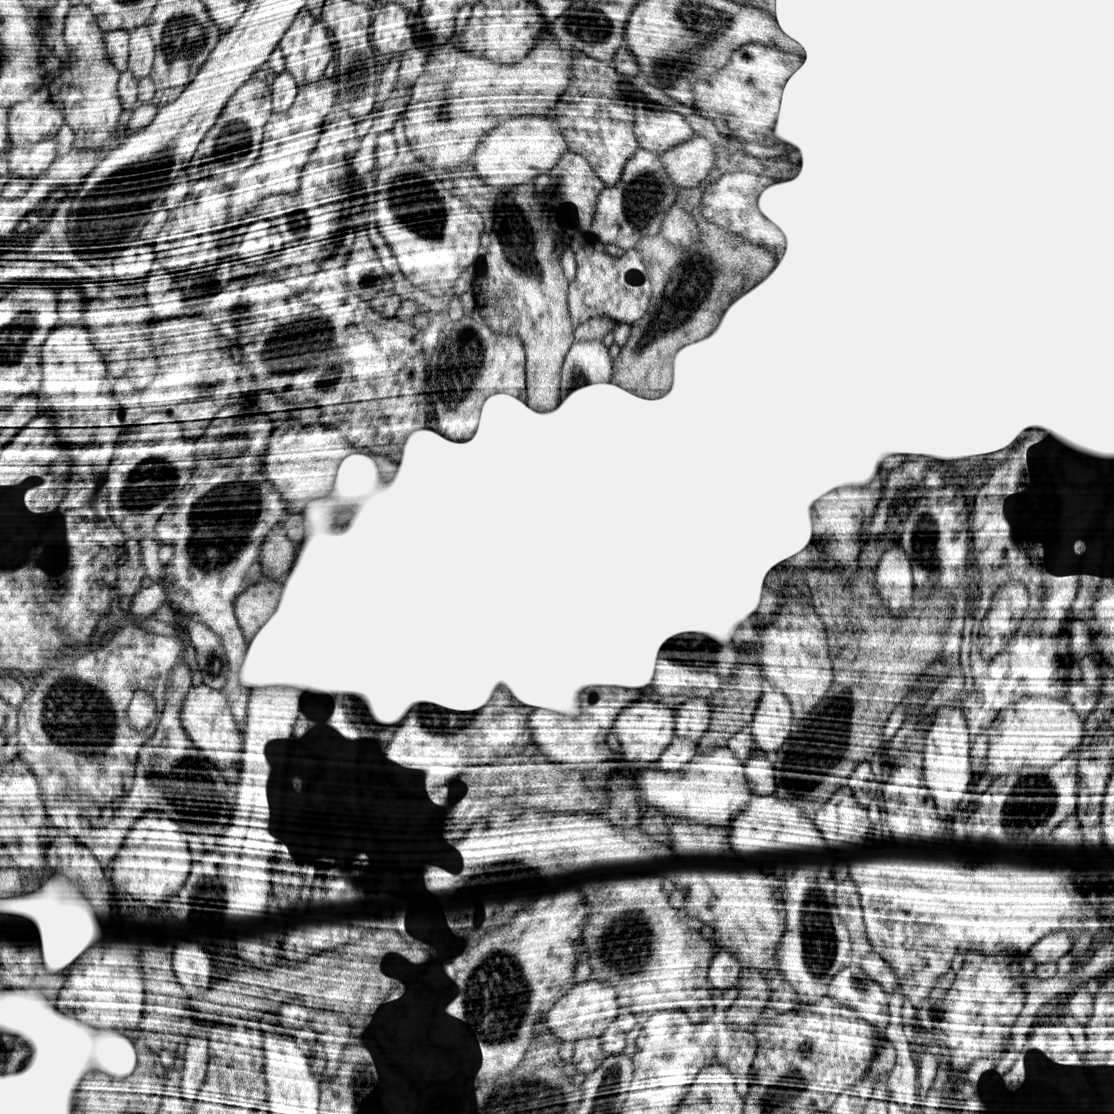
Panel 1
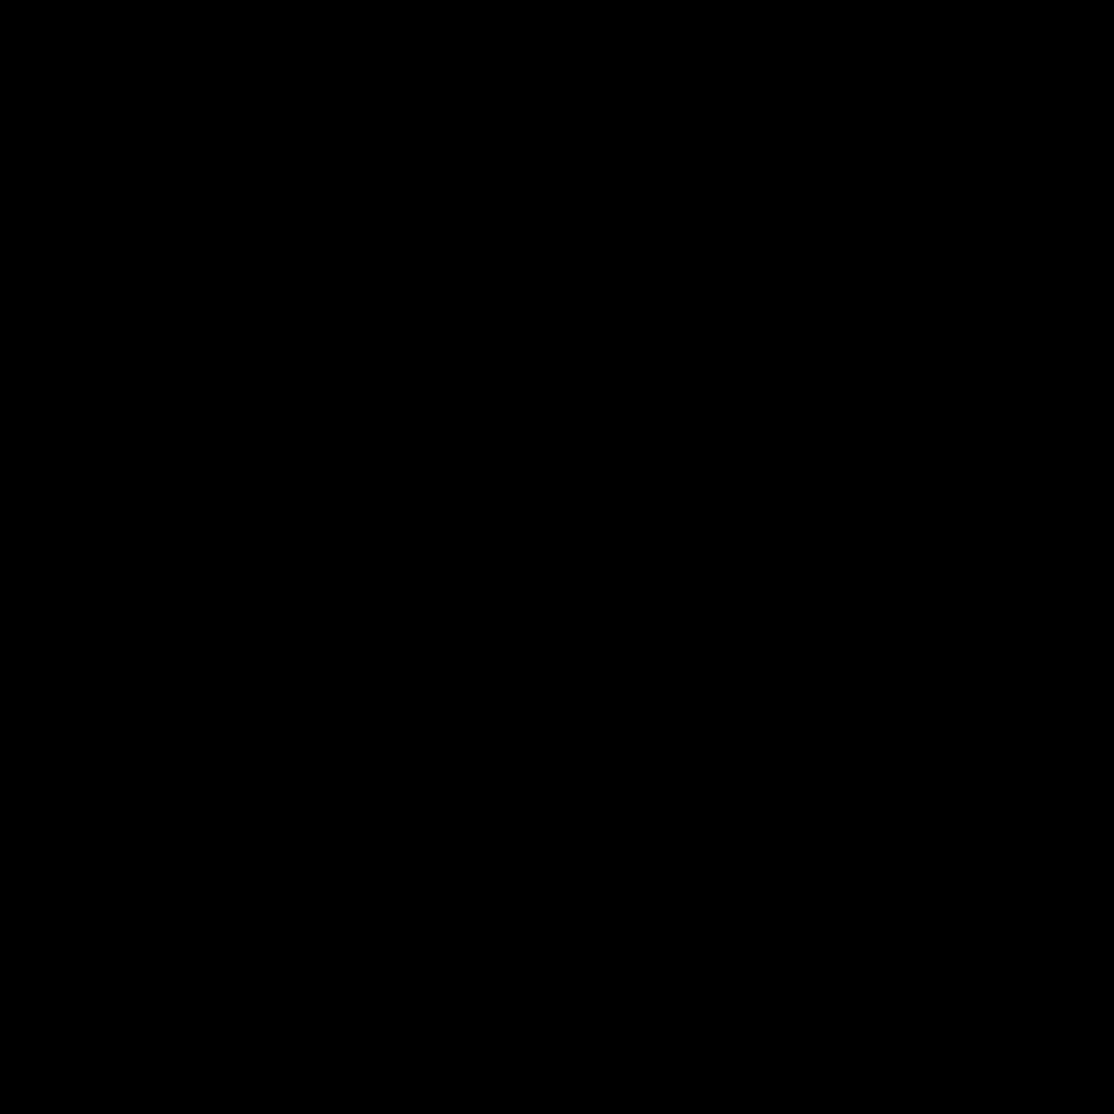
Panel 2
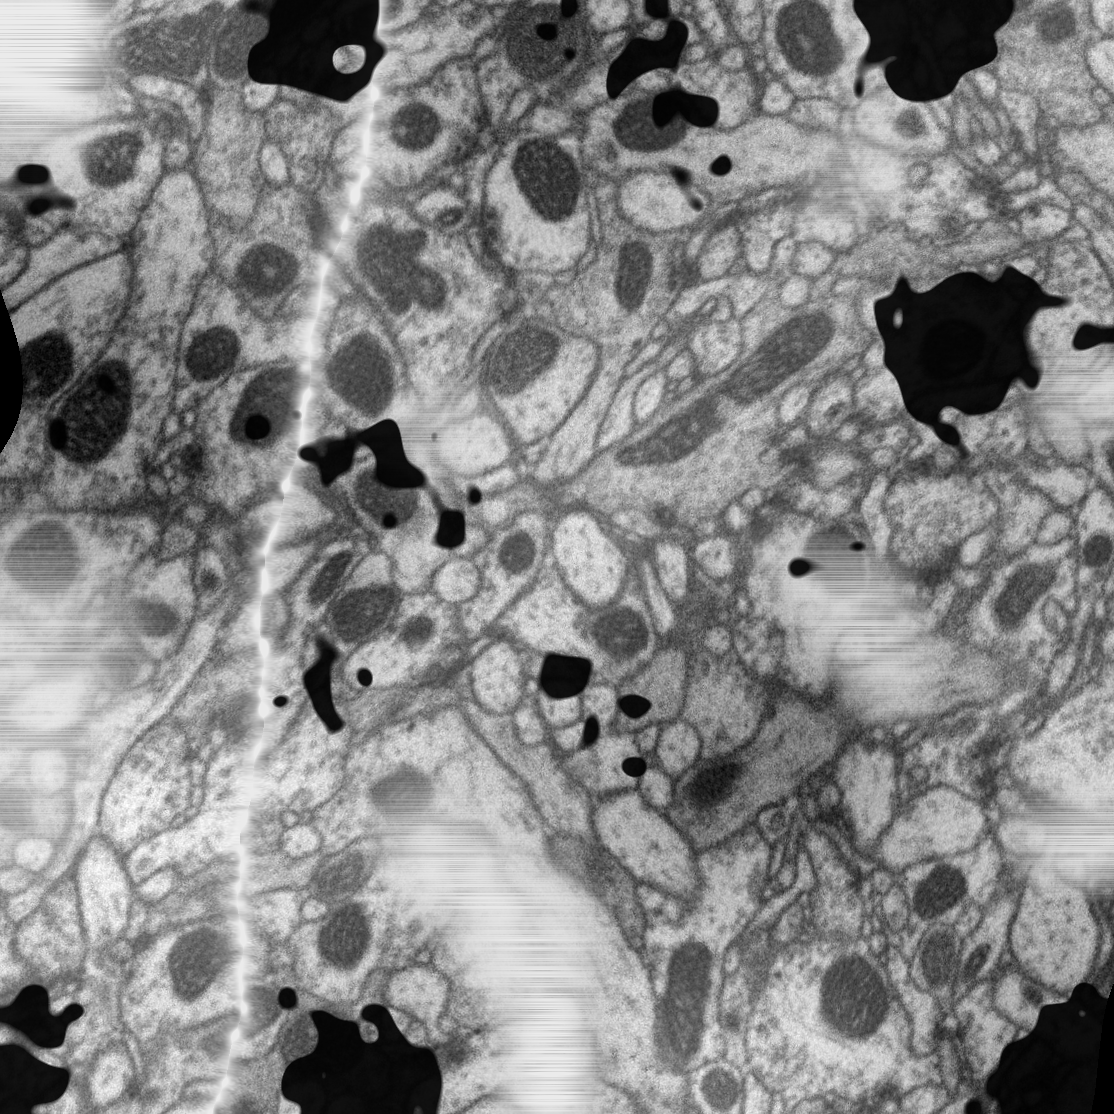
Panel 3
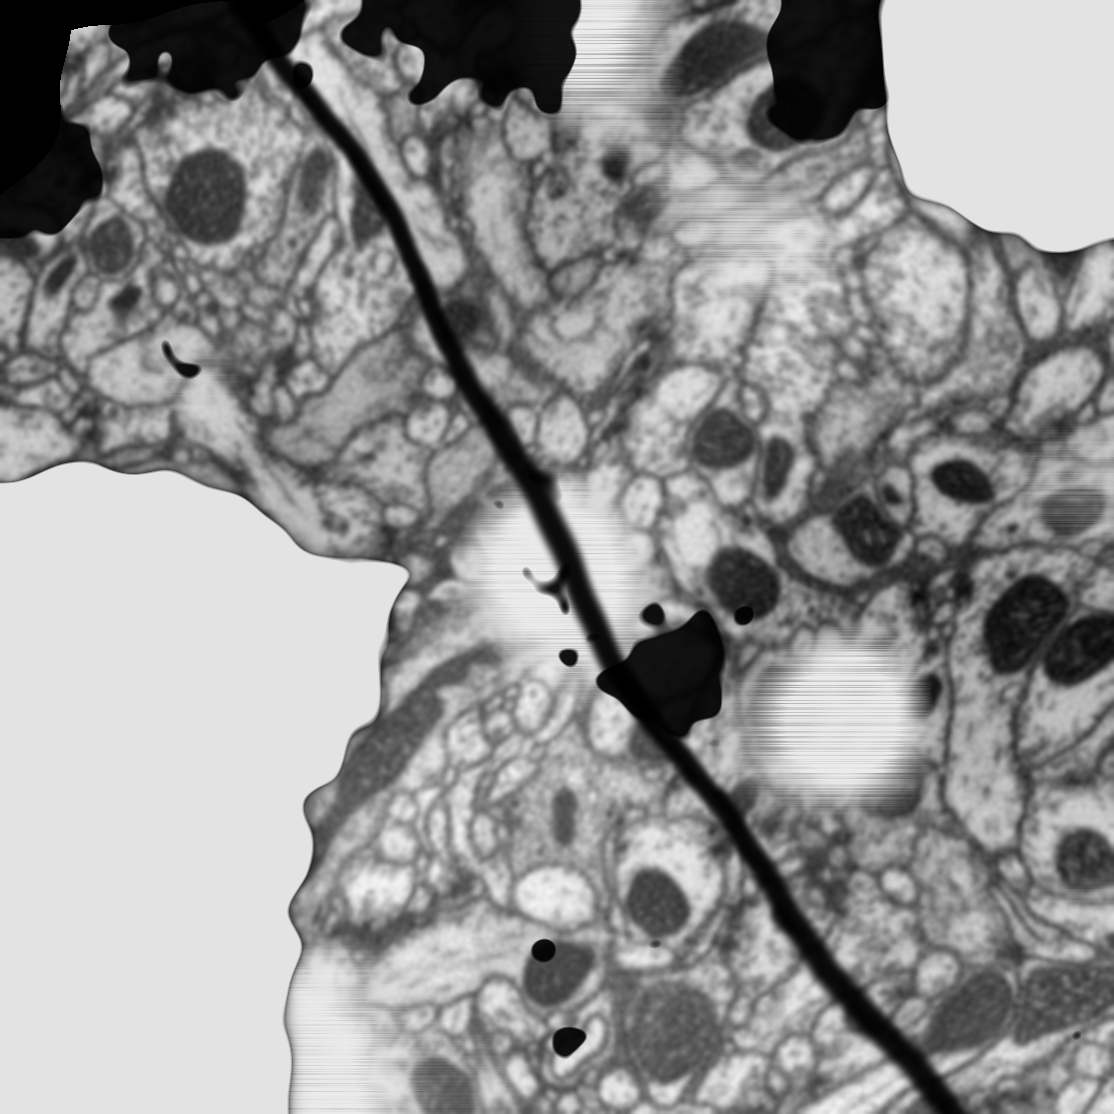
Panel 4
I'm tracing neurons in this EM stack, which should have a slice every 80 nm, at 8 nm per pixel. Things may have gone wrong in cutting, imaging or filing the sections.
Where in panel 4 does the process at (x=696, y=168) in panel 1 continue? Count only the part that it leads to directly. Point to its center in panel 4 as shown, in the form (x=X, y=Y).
(x=398, y=843)

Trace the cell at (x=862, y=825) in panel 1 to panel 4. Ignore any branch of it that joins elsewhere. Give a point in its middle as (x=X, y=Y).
(x=379, y=267)

